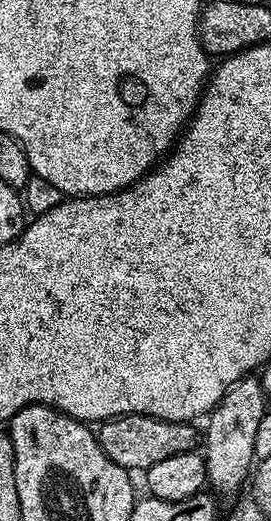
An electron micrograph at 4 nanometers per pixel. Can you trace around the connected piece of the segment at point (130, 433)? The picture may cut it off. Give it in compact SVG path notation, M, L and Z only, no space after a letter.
M119 415L116 419L104 420L96 432L96 437L103 453L107 453L107 457L111 457L115 465L124 467L130 473L144 473L151 465L159 465L159 461L167 457L197 451L199 435L197 439L195 428L193 423L172 423L150 415Z

